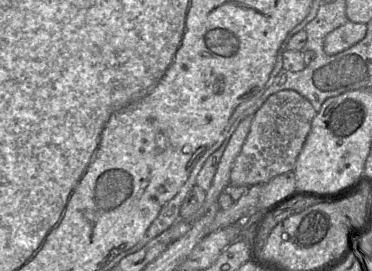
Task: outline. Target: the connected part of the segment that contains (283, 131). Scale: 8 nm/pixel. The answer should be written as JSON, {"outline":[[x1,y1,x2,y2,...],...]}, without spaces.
{"outline":[[294,90,272,94,253,116,250,131,232,166,230,185,251,187,293,171,316,114,310,101]]}

